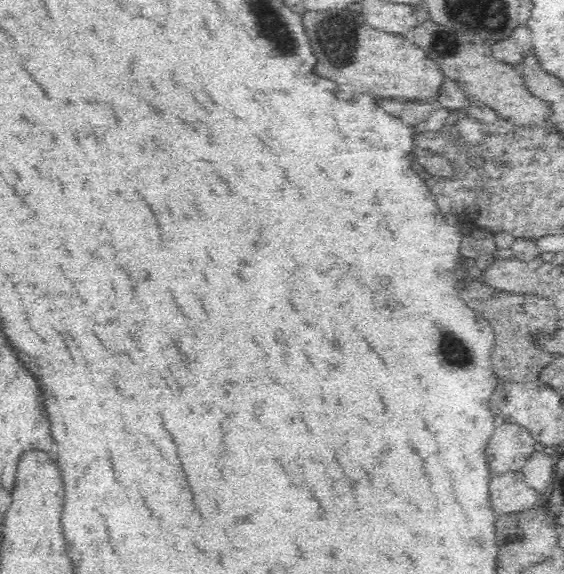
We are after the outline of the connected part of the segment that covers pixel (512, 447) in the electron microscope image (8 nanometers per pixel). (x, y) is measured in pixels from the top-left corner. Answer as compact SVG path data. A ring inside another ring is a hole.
M497 423L485 449L490 475L520 472L528 458L535 452L536 442L529 429L516 423Z

